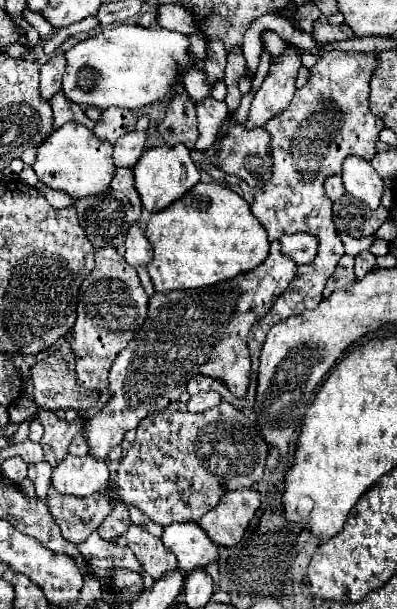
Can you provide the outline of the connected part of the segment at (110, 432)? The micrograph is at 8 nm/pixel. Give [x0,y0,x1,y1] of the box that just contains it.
[83,241,297,459]

